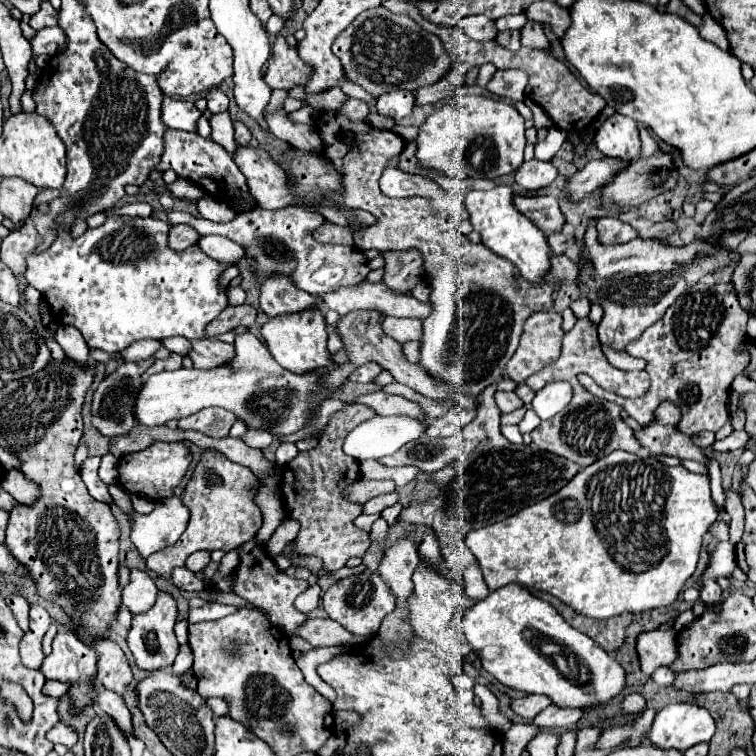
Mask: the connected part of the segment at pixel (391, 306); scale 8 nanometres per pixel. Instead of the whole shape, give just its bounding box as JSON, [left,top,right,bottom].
[321,282,431,318]

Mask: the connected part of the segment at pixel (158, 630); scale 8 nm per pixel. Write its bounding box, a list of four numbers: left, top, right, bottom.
[127,592,179,672]

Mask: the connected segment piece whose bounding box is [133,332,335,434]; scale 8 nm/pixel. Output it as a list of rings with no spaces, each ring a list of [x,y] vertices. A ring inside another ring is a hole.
[[[251,332],[235,336],[237,356],[233,362],[215,370],[175,370],[153,374],[143,382],[135,400],[135,420],[143,426],[161,426],[169,420],[181,420],[207,406],[231,410],[247,428],[263,428],[271,434],[291,434],[305,426],[309,412],[329,398],[335,390],[325,390],[317,380],[321,374],[293,374],[281,368],[267,346]]]

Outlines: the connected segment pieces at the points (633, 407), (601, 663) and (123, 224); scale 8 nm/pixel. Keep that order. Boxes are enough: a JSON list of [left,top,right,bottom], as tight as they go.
[[579,284,749,436],[461,584,627,712],[25,216,229,352]]

